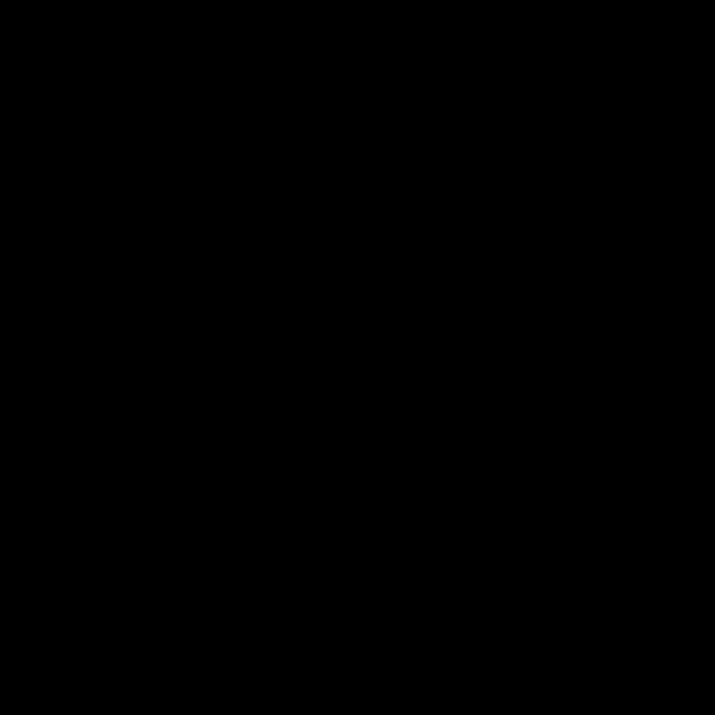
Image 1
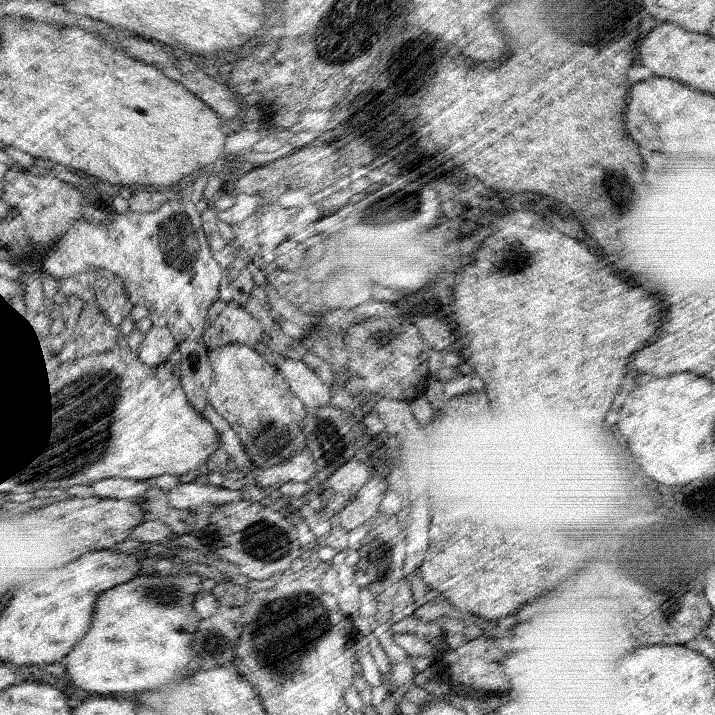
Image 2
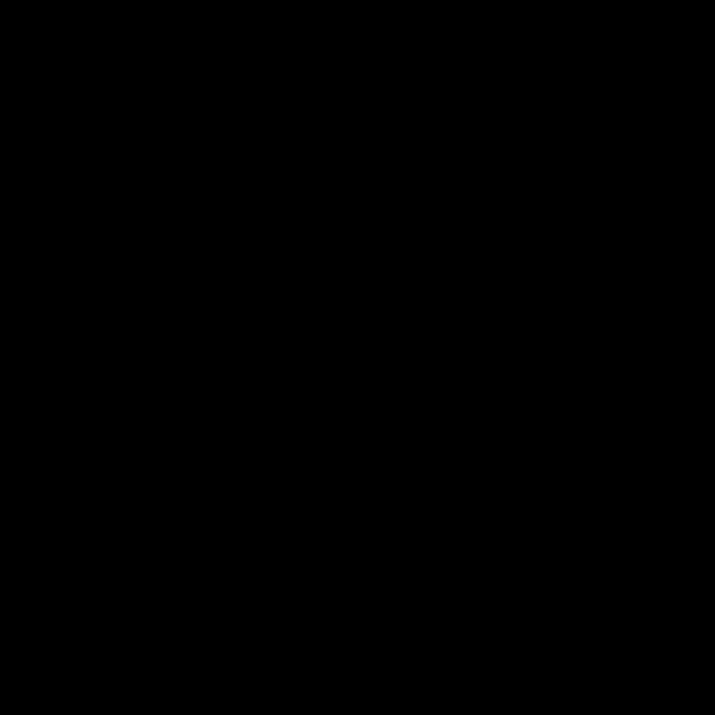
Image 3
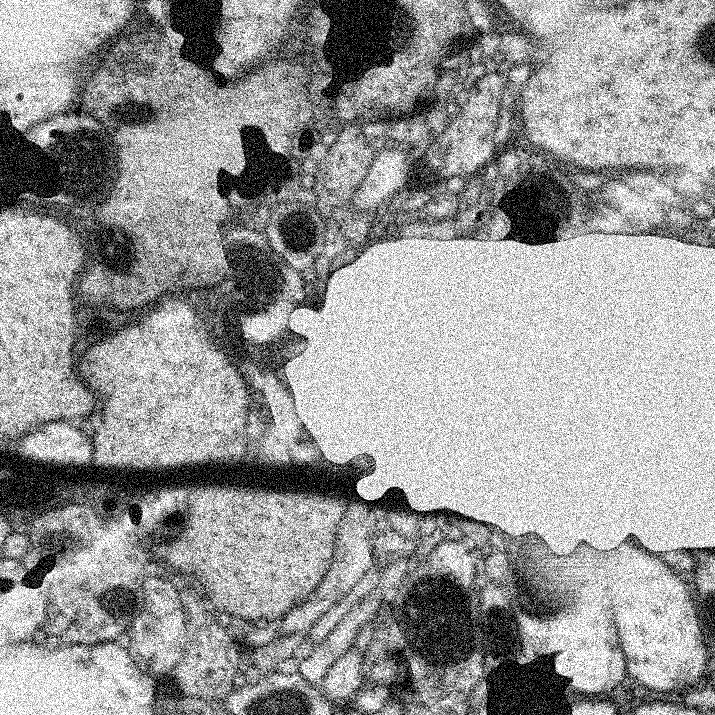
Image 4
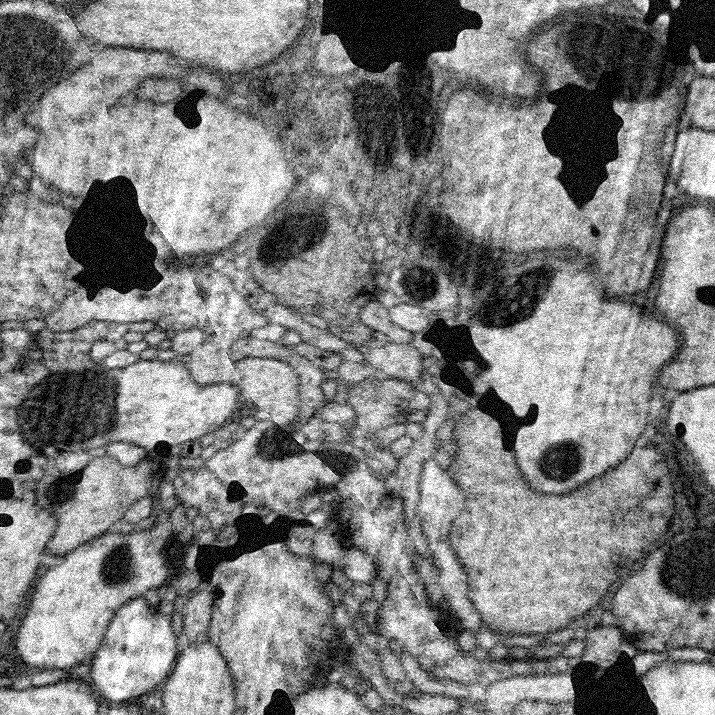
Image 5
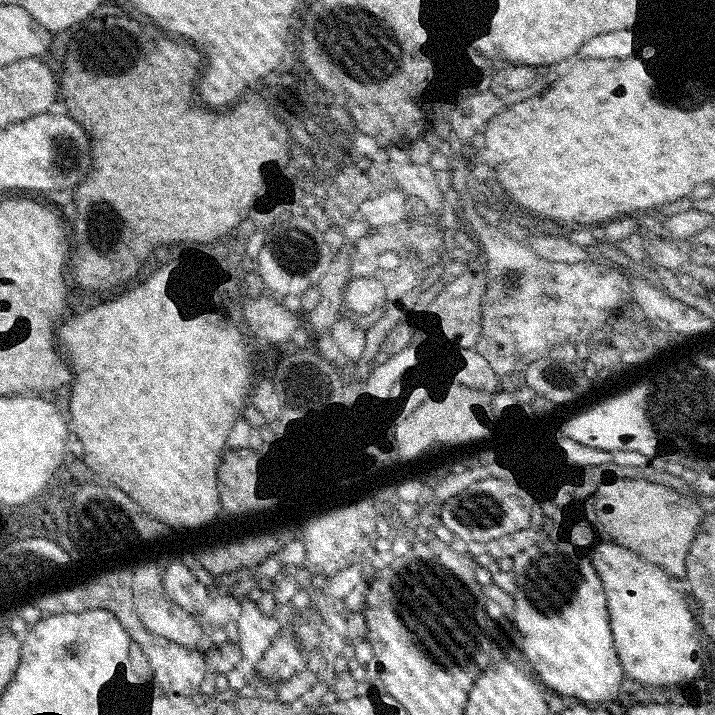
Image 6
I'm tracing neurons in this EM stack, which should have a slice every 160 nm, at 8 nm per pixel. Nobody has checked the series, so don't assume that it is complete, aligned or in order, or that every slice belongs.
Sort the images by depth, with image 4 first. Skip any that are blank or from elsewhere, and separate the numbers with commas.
4, 6, 2, 5

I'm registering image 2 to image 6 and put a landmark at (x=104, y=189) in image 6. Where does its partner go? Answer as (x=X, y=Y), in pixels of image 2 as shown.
(x=601, y=152)

